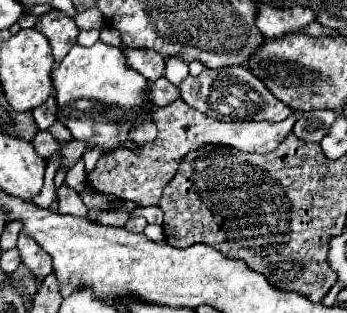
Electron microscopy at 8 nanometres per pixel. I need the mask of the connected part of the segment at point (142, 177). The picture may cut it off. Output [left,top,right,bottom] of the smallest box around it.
[87,101,297,207]

